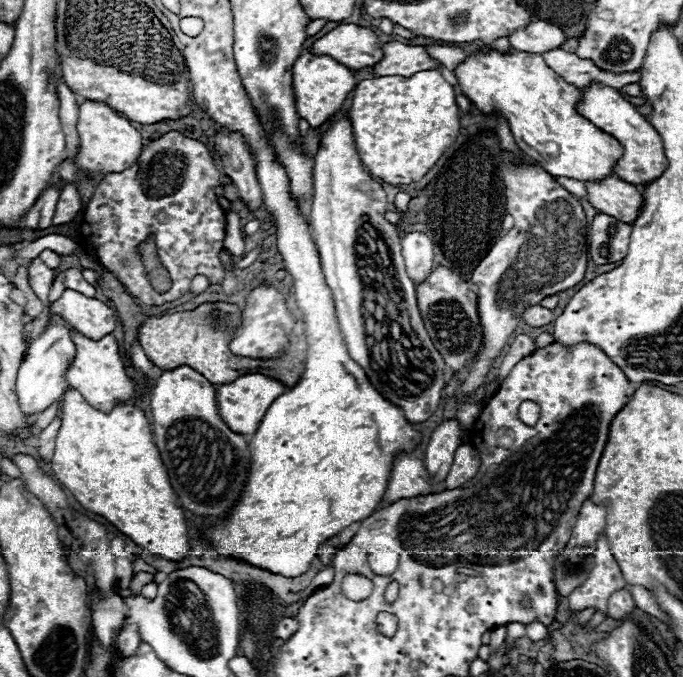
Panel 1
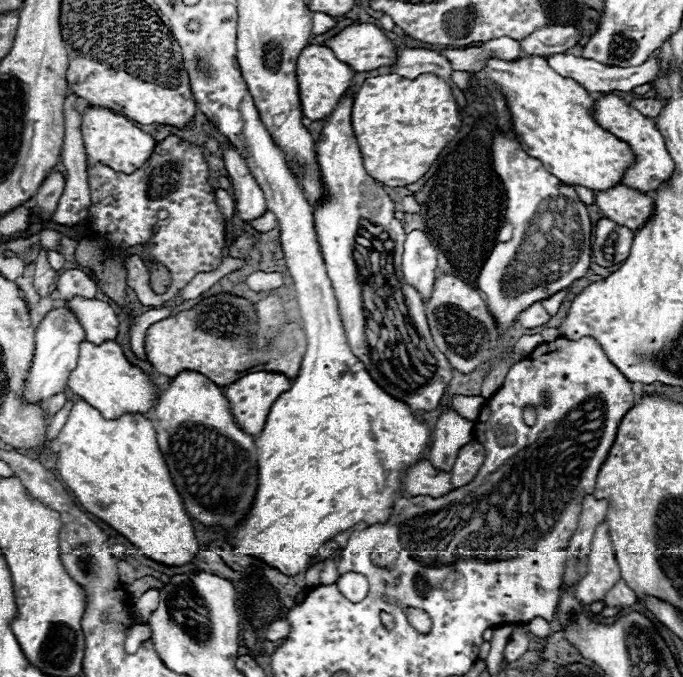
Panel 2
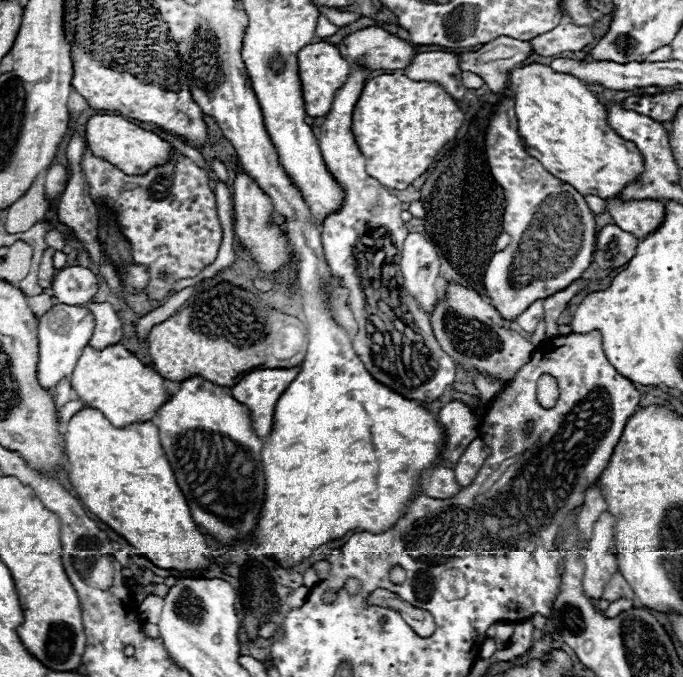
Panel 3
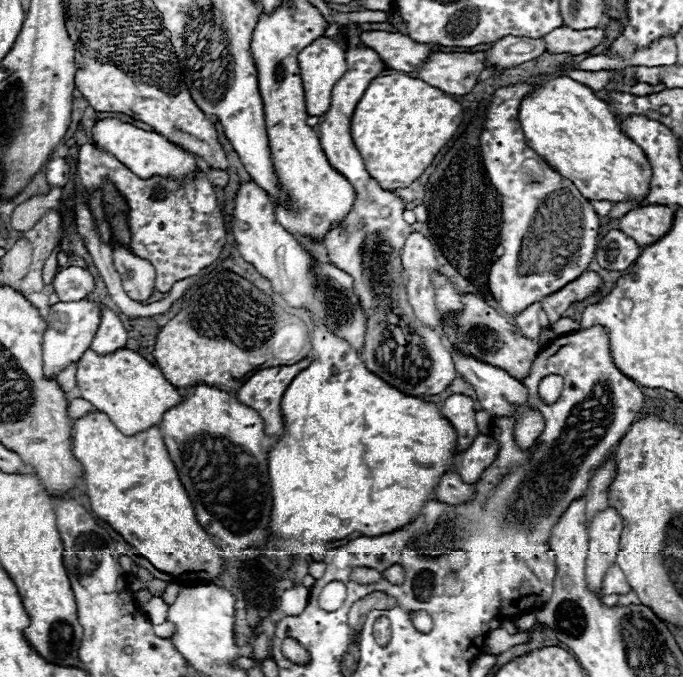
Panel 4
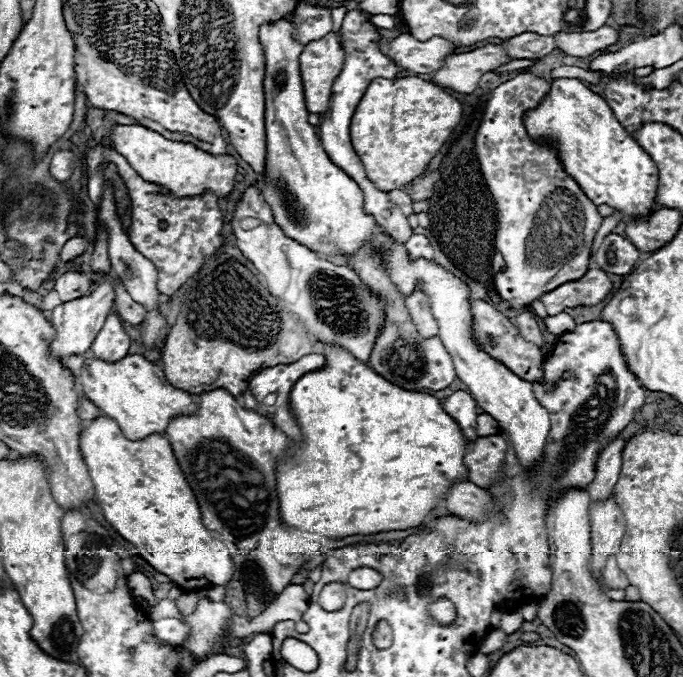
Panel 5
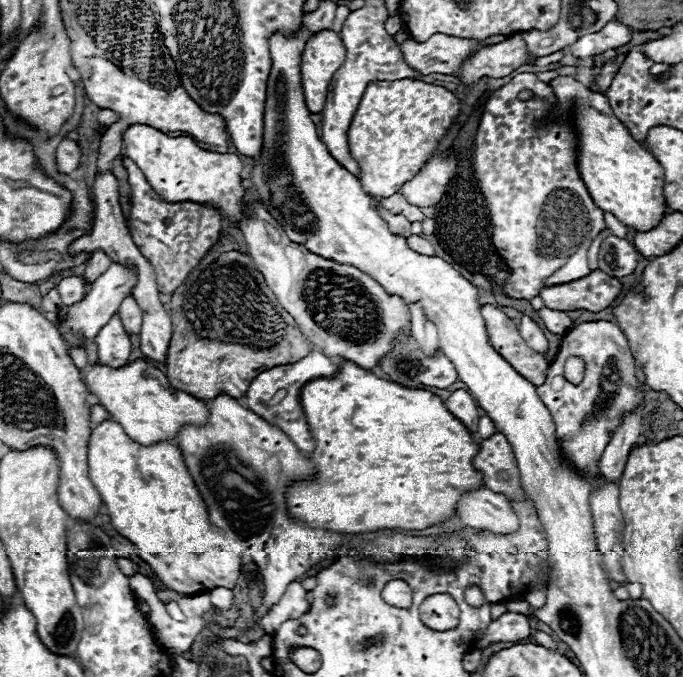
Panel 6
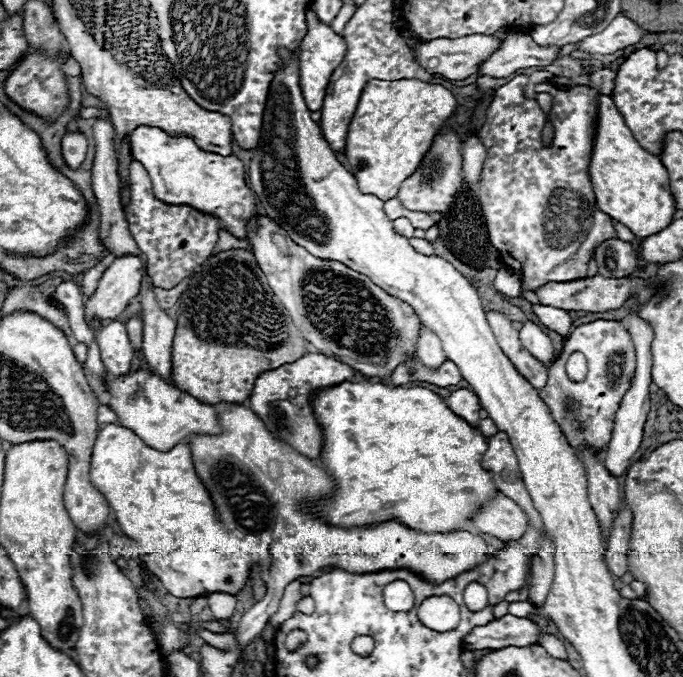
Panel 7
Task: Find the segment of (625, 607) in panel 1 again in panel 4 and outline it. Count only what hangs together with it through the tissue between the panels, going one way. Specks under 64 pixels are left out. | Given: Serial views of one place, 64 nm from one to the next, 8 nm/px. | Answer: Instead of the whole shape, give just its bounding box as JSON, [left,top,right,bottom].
[602,564,632,596]

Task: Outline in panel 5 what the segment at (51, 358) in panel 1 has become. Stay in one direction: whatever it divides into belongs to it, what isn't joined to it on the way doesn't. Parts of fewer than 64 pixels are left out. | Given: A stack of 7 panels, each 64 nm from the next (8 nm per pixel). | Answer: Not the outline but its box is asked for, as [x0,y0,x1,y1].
[48,278,114,360]

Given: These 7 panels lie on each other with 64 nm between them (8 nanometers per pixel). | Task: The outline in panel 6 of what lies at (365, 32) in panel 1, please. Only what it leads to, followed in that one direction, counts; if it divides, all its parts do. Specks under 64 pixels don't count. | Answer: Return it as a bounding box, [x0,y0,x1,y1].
[400,34,480,74]

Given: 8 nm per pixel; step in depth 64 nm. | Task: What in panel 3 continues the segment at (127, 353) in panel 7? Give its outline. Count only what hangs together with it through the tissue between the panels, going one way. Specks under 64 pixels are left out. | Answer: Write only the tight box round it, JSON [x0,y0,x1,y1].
[86,302,122,348]

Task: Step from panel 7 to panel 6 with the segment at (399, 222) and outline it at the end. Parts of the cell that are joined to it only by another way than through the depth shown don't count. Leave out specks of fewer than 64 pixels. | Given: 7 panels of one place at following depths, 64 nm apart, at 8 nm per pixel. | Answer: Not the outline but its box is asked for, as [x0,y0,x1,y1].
[370,194,412,238]

